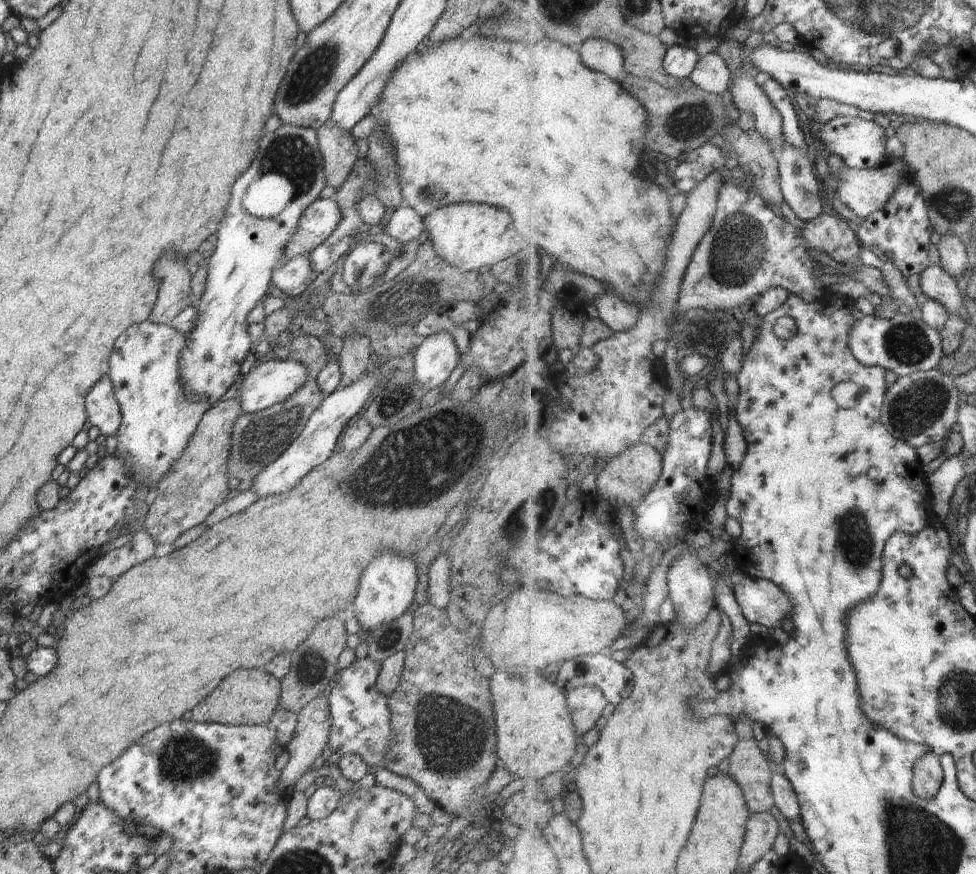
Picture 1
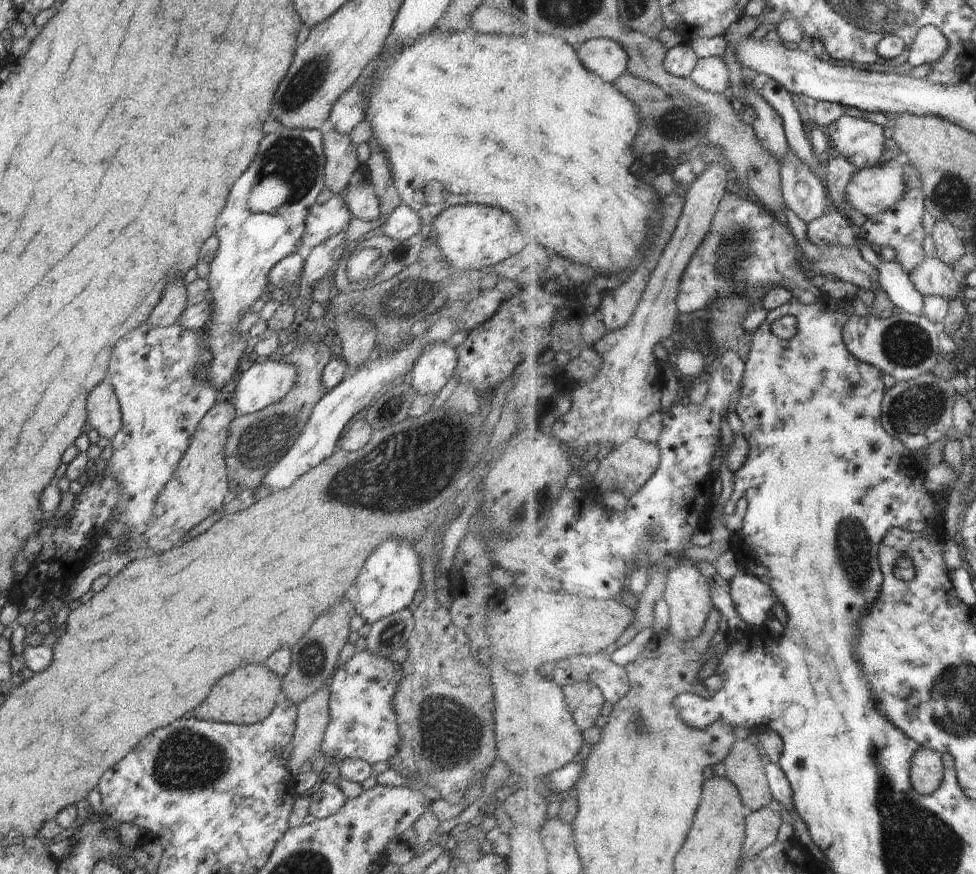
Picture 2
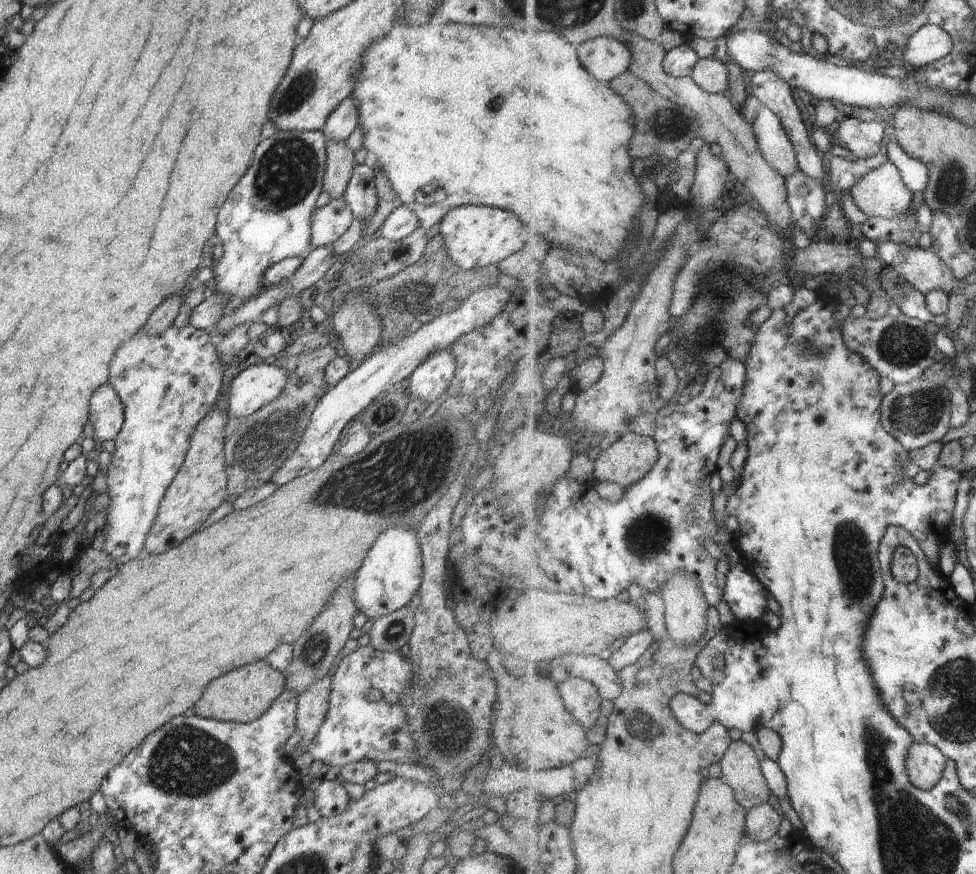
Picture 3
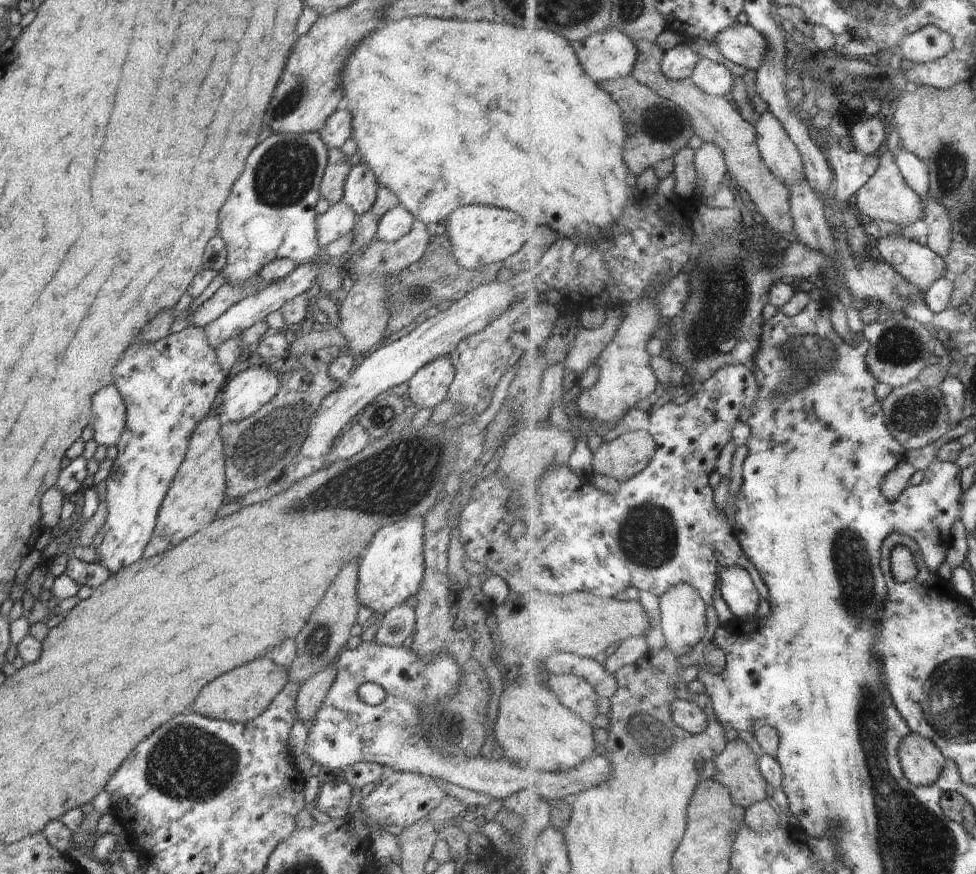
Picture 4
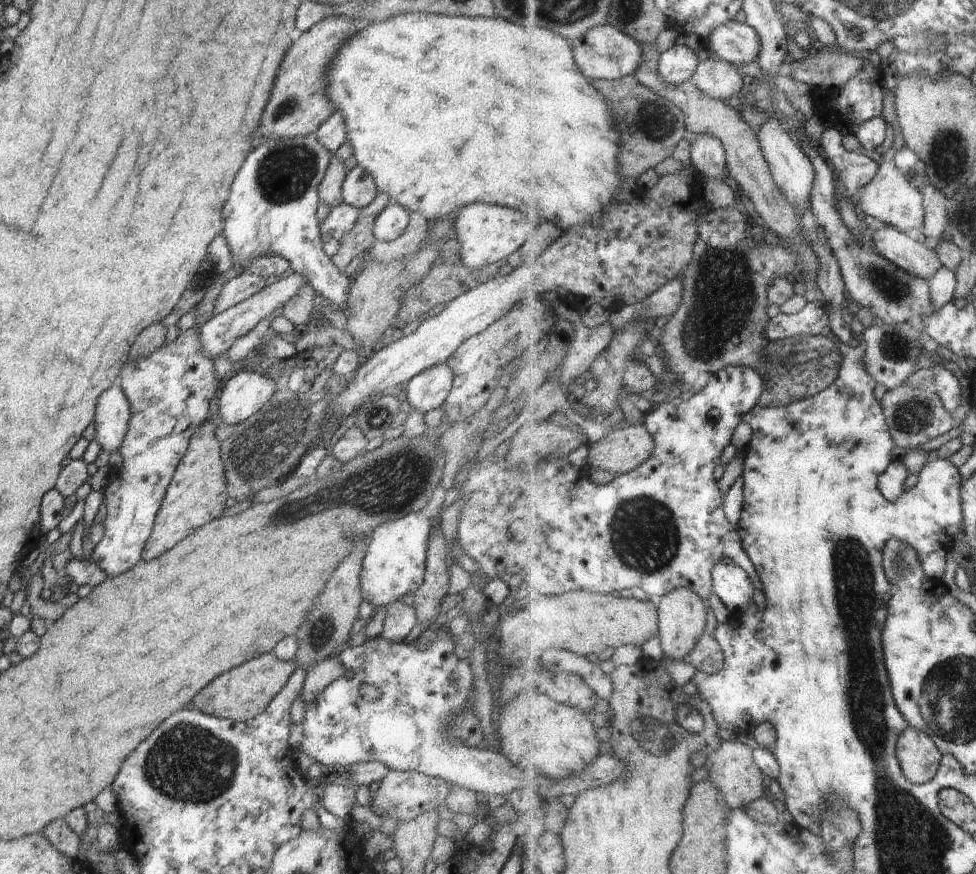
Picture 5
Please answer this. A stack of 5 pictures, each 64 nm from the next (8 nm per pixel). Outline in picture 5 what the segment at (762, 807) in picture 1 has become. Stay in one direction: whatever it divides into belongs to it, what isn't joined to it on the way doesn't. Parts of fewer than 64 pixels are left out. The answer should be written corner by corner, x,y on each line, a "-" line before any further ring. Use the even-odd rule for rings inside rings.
734,739
724,741
722,747
708,756
709,778
727,796
730,807
734,809
750,807
756,800
766,797
769,778
756,762
755,750
748,744

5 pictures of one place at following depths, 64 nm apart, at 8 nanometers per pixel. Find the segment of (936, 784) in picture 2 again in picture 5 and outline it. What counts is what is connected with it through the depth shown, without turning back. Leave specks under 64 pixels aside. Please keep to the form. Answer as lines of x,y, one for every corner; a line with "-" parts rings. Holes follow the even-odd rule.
909,726
899,738
898,756
912,782
931,783
939,775
944,755
937,742
920,728

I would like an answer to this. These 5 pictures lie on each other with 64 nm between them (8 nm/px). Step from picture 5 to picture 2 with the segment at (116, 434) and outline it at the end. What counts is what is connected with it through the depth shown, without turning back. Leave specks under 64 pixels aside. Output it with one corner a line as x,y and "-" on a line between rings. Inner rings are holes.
108,380
98,384
88,396
88,422
102,438
108,440
122,428
121,408

